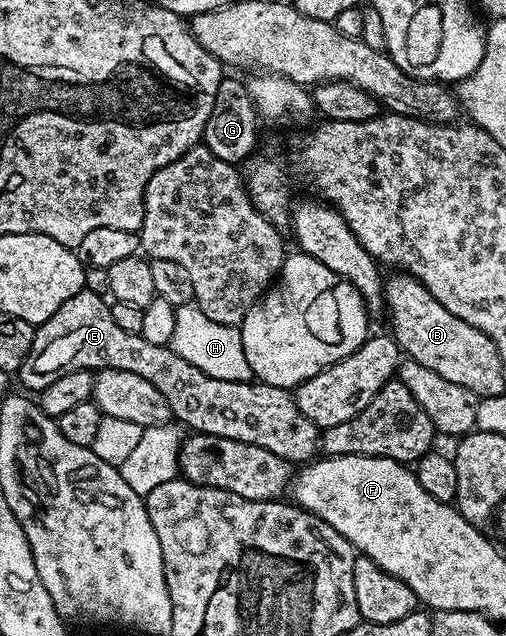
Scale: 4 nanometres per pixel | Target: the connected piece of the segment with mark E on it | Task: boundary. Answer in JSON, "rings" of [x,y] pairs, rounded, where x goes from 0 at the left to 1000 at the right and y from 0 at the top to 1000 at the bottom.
{"rings":[[[164,456],[132,469],[132,475],[125,475],[125,481],[117,481],[117,487],[109,487],[109,494],[93,500],[93,506],[71,511],[61,550],[53,563],[45,563],[45,575],[38,582],[43,607],[59,610],[59,613],[49,613],[65,619],[79,618],[83,610],[101,607],[101,601],[142,585],[204,579],[259,582],[259,588],[275,588],[275,594],[291,594],[291,601],[298,601],[298,607],[306,607],[306,613],[314,613],[314,619],[330,626],[336,656],[352,668],[368,667],[383,681],[457,689],[464,695],[488,695],[496,701],[520,701],[520,708],[536,708],[536,714],[573,726],[589,726],[587,723],[611,726],[628,715],[630,675],[626,667],[593,649],[591,638],[583,638],[573,612],[490,597],[464,601],[462,597],[417,594],[401,588],[393,575],[377,575],[370,563],[354,563],[354,557],[346,557],[340,546],[291,538],[291,531],[283,531],[279,525],[251,525],[251,519],[241,519],[227,508],[227,500],[219,500],[215,481],[217,473],[206,464]]]}

